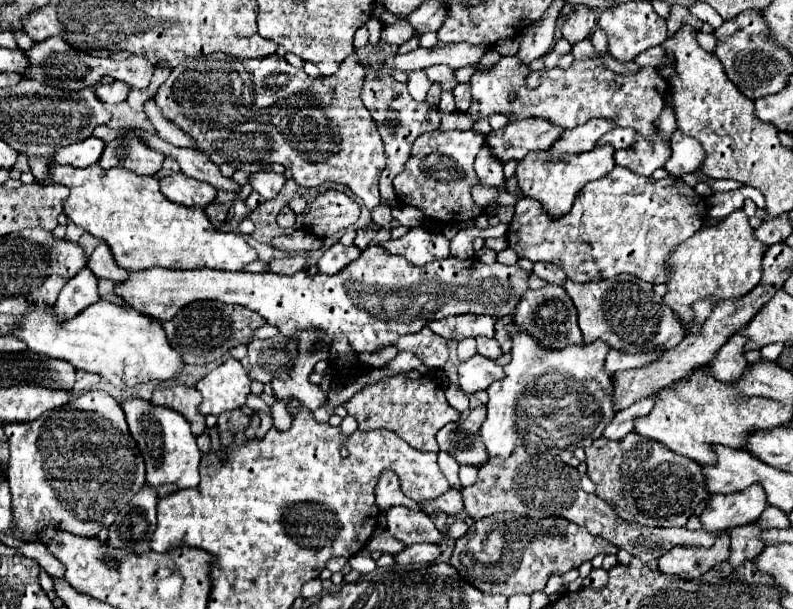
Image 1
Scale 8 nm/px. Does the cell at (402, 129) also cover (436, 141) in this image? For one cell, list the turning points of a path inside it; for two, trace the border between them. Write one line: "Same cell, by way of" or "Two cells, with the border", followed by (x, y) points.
Two cells, with the border (397, 204), (397, 195), (393, 190), (393, 178), (401, 174), (407, 160), (409, 160), (413, 142), (423, 134), (438, 131)

